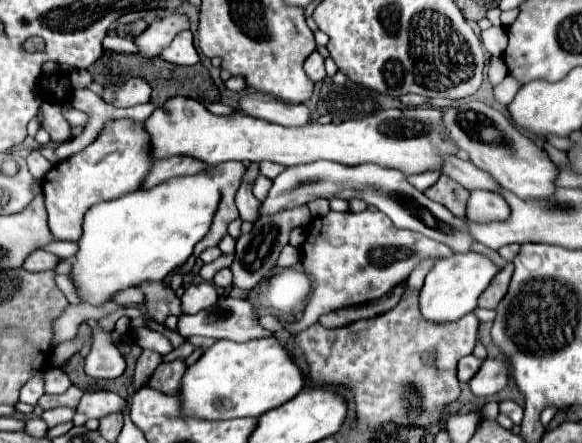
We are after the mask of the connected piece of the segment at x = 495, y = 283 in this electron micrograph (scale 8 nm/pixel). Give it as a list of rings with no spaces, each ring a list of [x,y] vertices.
[[[506,264],[494,276],[494,280],[490,282],[490,286],[482,292],[482,296],[478,300],[480,308],[496,308],[498,306],[498,302],[504,298],[504,292],[508,292],[508,284],[510,284],[512,272],[514,272],[514,264]]]

